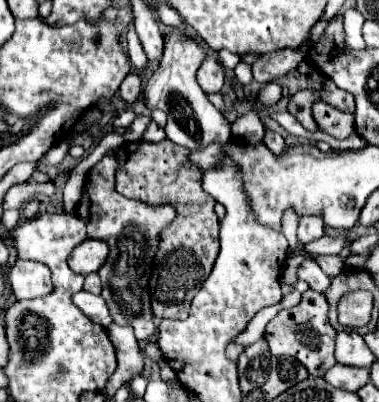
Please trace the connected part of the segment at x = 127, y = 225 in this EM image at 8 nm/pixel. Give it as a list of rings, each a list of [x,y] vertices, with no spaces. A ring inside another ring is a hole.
[[[103,156],[103,160],[91,168],[77,212],[79,218],[83,218],[87,224],[87,236],[101,238],[109,244],[109,256],[99,270],[99,276],[103,282],[101,296],[107,302],[113,322],[121,326],[131,326],[135,330],[137,342],[145,344],[157,330],[151,312],[149,280],[153,260],[159,250],[159,234],[173,222],[177,212],[173,204],[151,206],[143,204],[141,200],[129,200],[121,196],[115,190],[115,170],[117,156]]]

